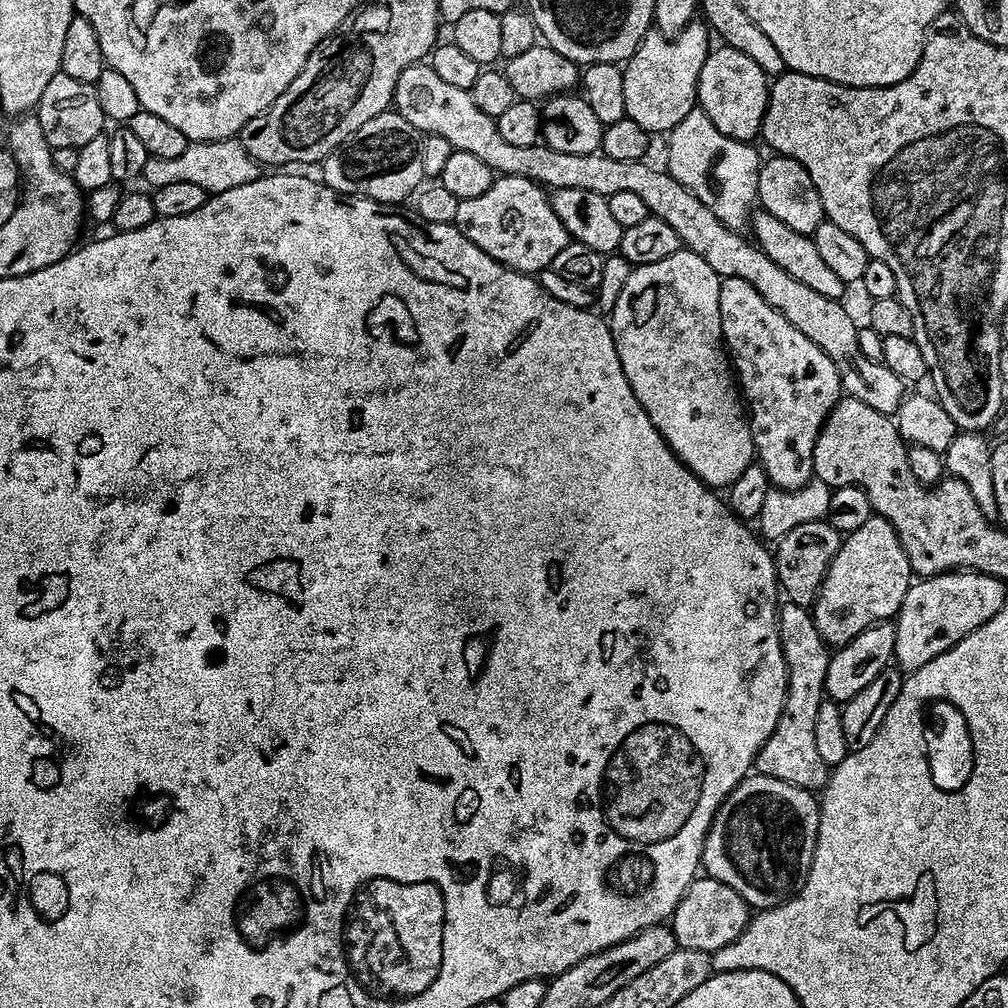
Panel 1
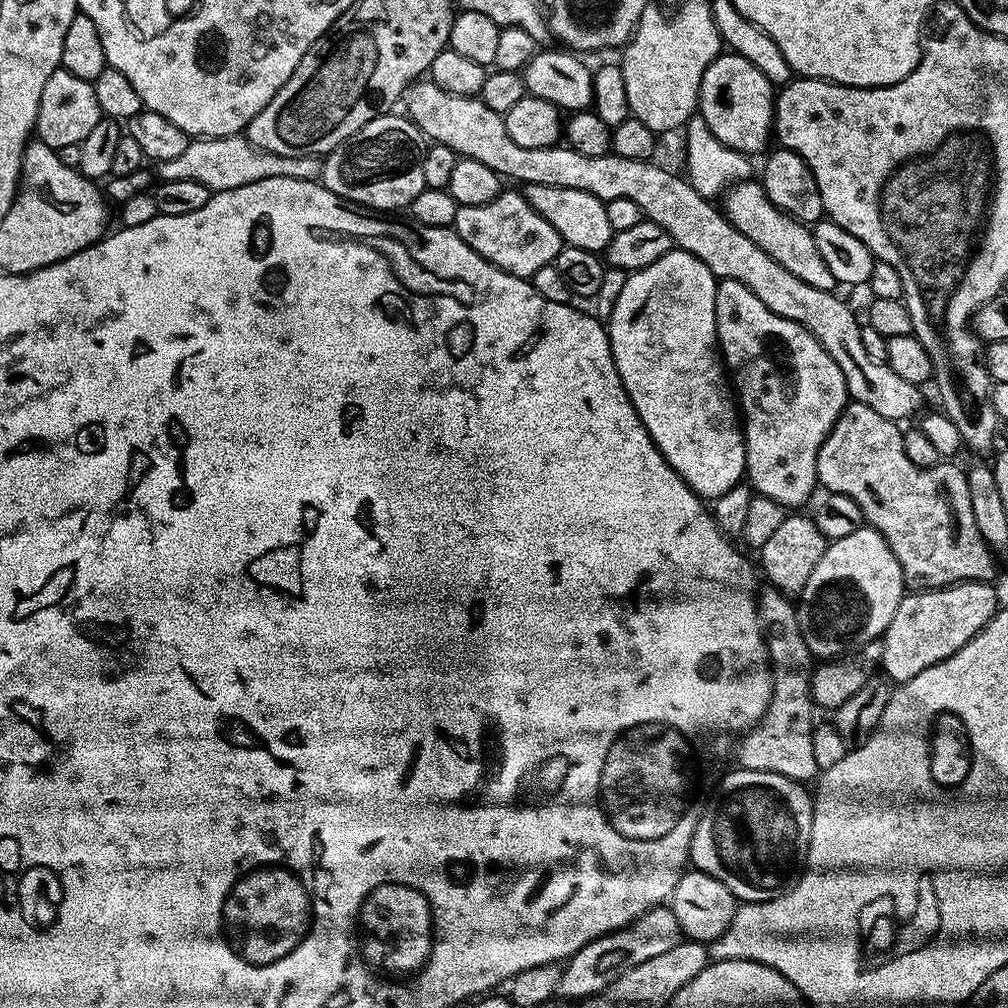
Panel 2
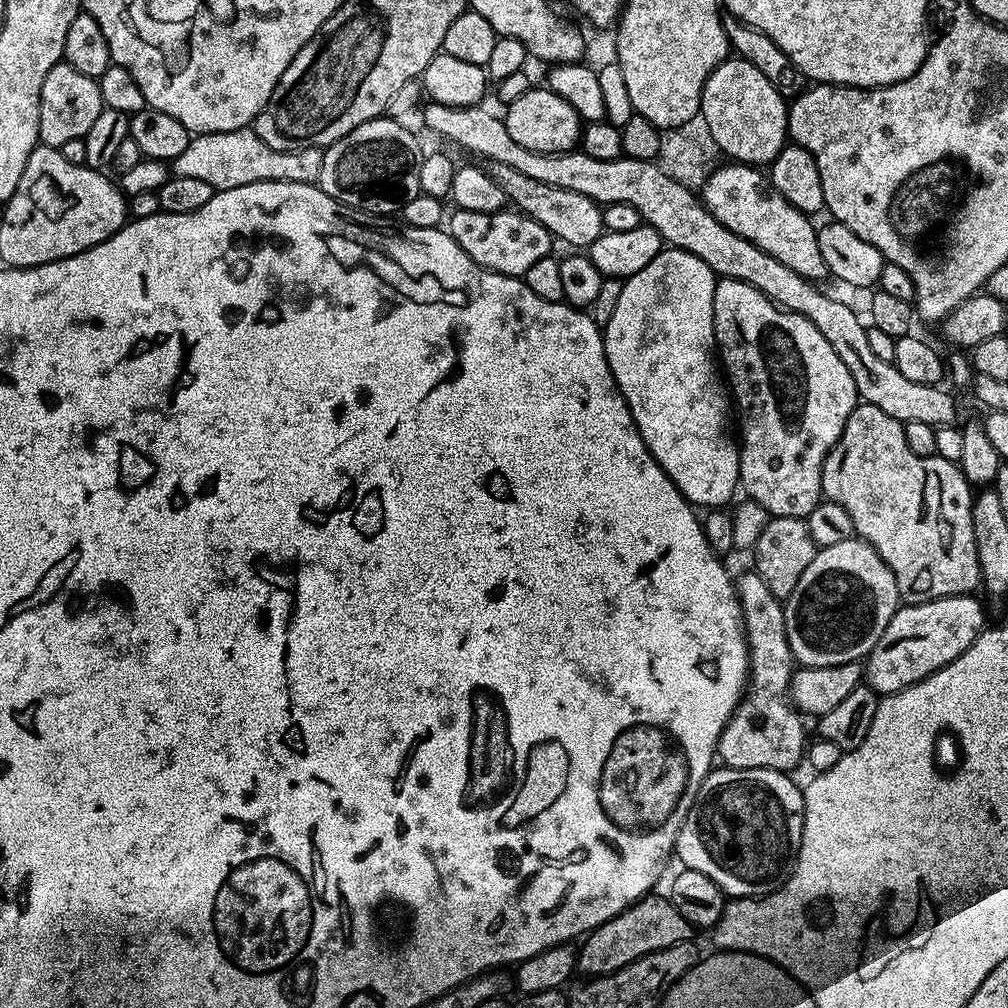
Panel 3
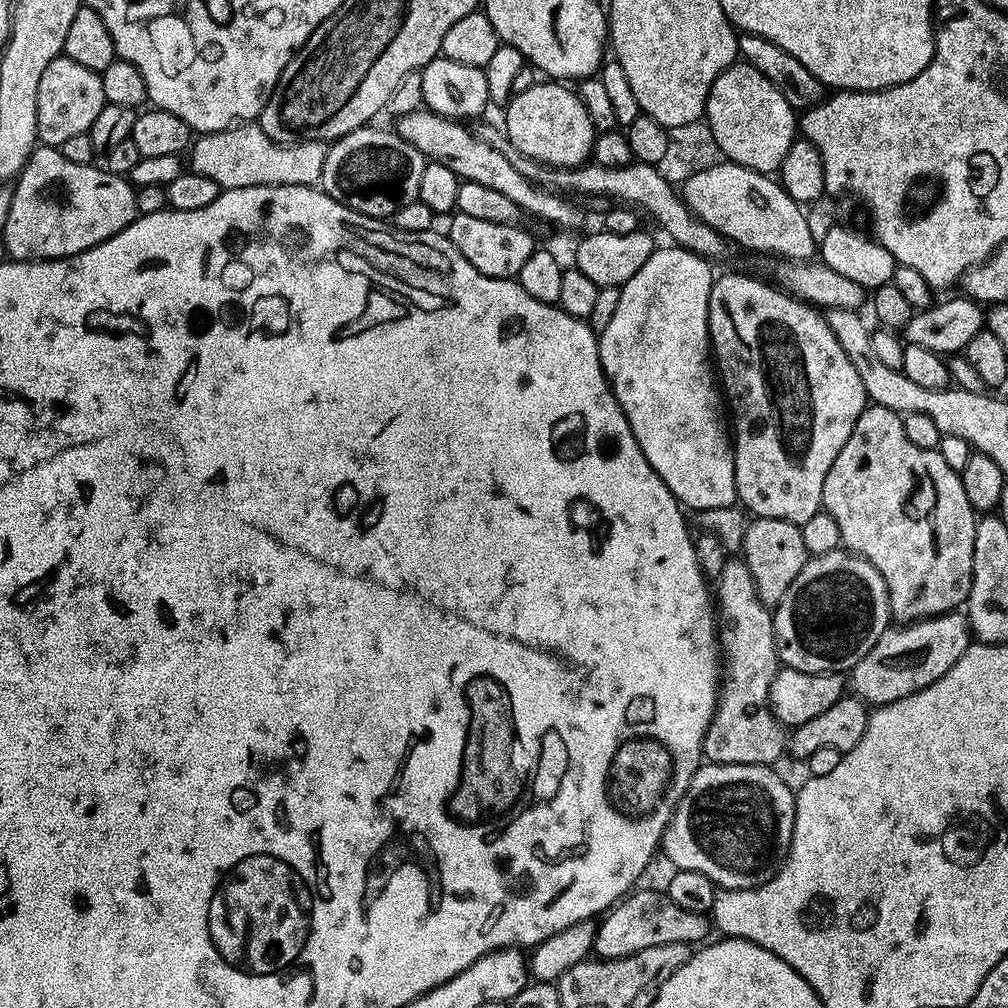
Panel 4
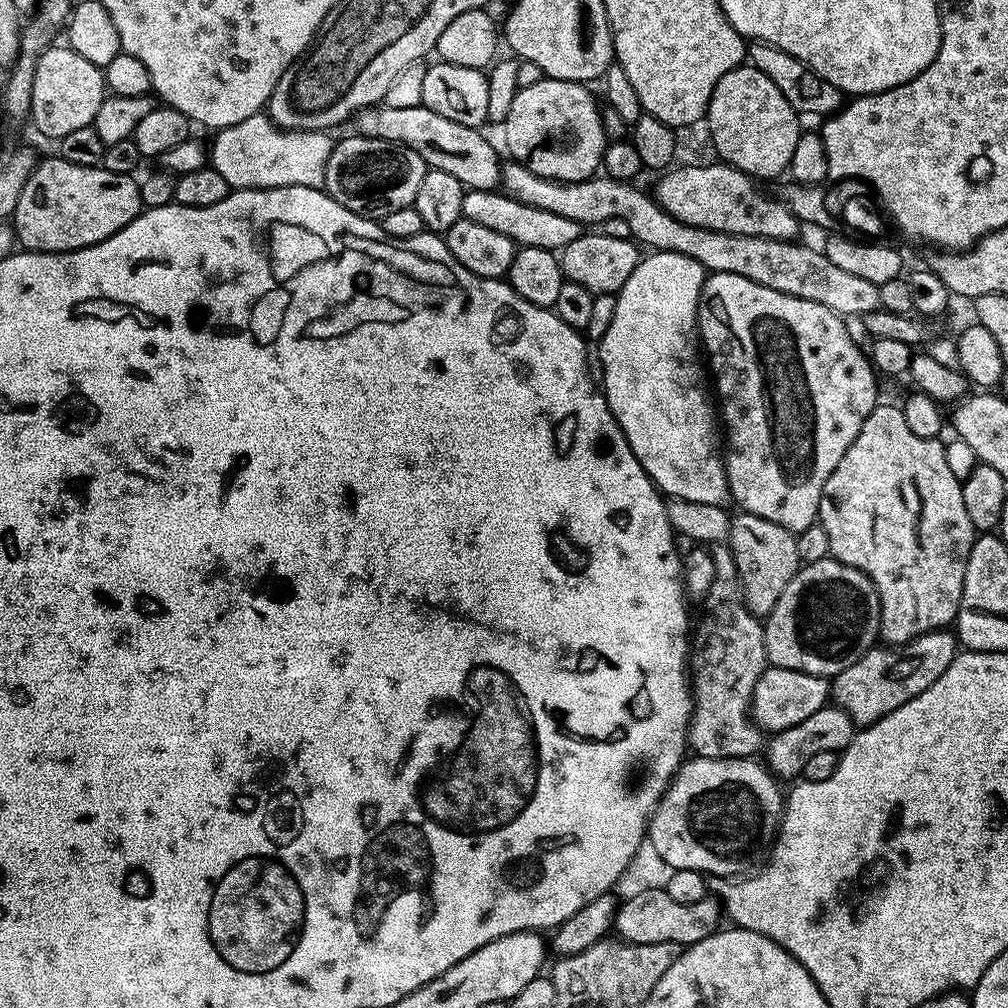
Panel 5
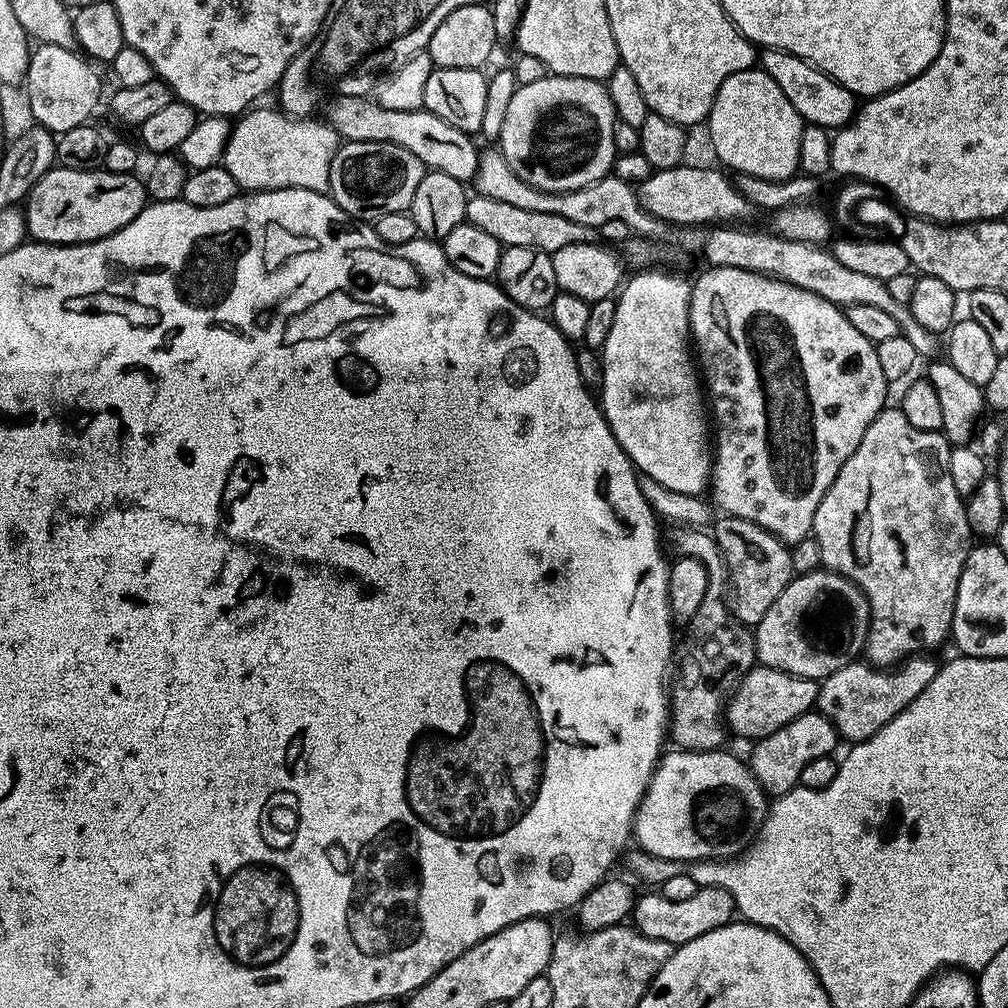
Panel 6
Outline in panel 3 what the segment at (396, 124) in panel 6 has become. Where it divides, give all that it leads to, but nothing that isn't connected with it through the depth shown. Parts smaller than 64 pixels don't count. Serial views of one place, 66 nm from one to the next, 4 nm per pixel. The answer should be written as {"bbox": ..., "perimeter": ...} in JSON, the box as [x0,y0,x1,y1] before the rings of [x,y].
{"bbox":[492,164,605,250],"perimeter":[[[492,164],[492,177],[502,186],[509,201],[524,215],[534,218],[557,241],[569,244],[569,249],[586,250],[598,237],[605,232],[604,213],[601,205],[586,198],[586,194],[578,194],[574,190],[562,190],[562,186],[546,186],[546,182],[537,182],[534,178],[513,170],[510,166]]]}

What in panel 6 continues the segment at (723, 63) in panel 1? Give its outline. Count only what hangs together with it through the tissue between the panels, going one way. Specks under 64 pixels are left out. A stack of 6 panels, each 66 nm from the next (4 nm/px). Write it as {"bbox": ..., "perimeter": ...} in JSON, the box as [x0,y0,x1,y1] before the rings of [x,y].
{"bbox":[706,67,806,180],"perimeter":[[[759,67],[730,74],[722,82],[706,123],[718,161],[725,169],[768,180],[788,180],[797,175],[798,146],[806,121],[790,106],[790,98],[778,90],[778,82]]]}

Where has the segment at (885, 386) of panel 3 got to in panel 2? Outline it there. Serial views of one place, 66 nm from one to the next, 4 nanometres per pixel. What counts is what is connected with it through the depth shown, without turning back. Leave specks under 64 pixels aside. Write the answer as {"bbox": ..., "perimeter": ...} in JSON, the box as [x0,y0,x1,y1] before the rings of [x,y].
{"bbox":[402,78,924,422],"perimeter":[[[421,78],[408,85],[402,97],[402,108],[406,113],[409,120],[418,126],[418,130],[422,133],[432,144],[441,144],[442,146],[450,146],[450,150],[456,152],[457,157],[473,160],[474,162],[482,162],[482,166],[490,166],[490,170],[494,170],[499,176],[505,181],[517,180],[520,186],[525,184],[541,184],[542,186],[566,186],[570,190],[586,190],[586,194],[594,194],[602,201],[610,201],[614,198],[630,198],[630,202],[638,202],[638,206],[644,211],[644,218],[646,220],[653,220],[658,226],[662,226],[662,230],[666,230],[666,234],[670,234],[673,245],[681,252],[688,252],[694,258],[698,258],[703,262],[708,269],[711,270],[713,276],[720,280],[733,280],[734,282],[742,282],[742,286],[746,286],[746,290],[750,290],[754,294],[754,298],[758,298],[758,302],[762,302],[762,306],[766,306],[766,310],[774,310],[774,314],[778,314],[782,318],[786,318],[790,322],[798,322],[802,327],[811,334],[811,336],[817,340],[821,346],[826,350],[826,354],[830,354],[830,358],[834,358],[834,362],[838,366],[838,370],[842,370],[842,378],[846,382],[848,387],[848,395],[857,404],[865,404],[870,406],[870,410],[876,411],[878,414],[882,414],[882,418],[887,420],[895,420],[897,422],[908,422],[912,415],[919,410],[924,404],[924,396],[919,387],[910,382],[906,382],[906,378],[902,378],[899,374],[894,374],[894,370],[889,364],[883,364],[882,362],[874,362],[870,359],[870,354],[866,354],[865,348],[862,346],[862,334],[860,329],[862,327],[861,321],[856,321],[856,316],[852,313],[852,308],[844,300],[839,300],[836,297],[835,291],[827,292],[826,290],[818,290],[815,286],[810,286],[810,282],[802,282],[802,278],[797,278],[794,274],[790,274],[790,270],[786,270],[786,266],[778,266],[778,262],[774,262],[774,258],[770,258],[770,254],[766,254],[766,250],[761,250],[755,242],[750,242],[750,238],[746,238],[746,234],[742,234],[742,230],[738,230],[732,223],[729,222],[728,217],[724,215],[723,211],[719,207],[716,208],[709,197],[703,196],[695,189],[695,187],[689,183],[683,175],[676,176],[675,171],[667,172],[664,169],[659,169],[655,164],[646,160],[635,160],[634,158],[622,158],[621,156],[613,156],[611,154],[607,156],[591,156],[590,154],[578,154],[578,150],[569,148],[563,143],[557,142],[550,146],[518,146],[518,142],[514,142],[514,138],[510,138],[510,134],[506,130],[506,122],[504,121],[503,115],[499,112],[495,112],[490,106],[483,103],[480,98],[475,96],[455,96],[450,94],[446,90],[442,90],[442,86],[438,86],[430,78]]]}

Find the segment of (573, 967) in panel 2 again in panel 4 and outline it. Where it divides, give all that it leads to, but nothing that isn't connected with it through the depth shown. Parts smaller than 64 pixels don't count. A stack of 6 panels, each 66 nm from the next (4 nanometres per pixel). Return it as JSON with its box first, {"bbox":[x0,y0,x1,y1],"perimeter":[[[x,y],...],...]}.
{"bbox":[594,891,710,959],"perimeter":[[[640,891],[629,892],[623,900],[611,905],[608,911],[603,913],[602,919],[596,926],[594,945],[595,955],[599,959],[626,958],[638,950],[657,948],[666,942],[682,942],[689,946],[696,946],[709,939],[710,920],[705,913],[682,910],[682,906],[677,906],[663,891]]]}

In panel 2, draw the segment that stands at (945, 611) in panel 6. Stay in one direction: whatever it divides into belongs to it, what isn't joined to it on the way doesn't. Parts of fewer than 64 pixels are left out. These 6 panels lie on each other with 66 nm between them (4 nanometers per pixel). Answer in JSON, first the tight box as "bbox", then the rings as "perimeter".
{"bbox":[816,402,998,589],"perimeter":[[[855,402],[845,404],[842,414],[838,418],[838,422],[834,422],[834,426],[830,430],[826,442],[822,442],[822,446],[818,450],[816,479],[819,487],[830,492],[846,494],[850,498],[854,498],[854,502],[858,502],[867,527],[876,528],[880,531],[882,538],[886,538],[890,550],[894,550],[894,556],[898,558],[898,562],[902,566],[905,585],[909,589],[949,588],[952,584],[961,584],[967,580],[995,581],[996,560],[998,560],[998,556],[997,553],[988,547],[988,544],[982,538],[982,534],[978,534],[978,522],[974,522],[974,506],[970,506],[970,486],[968,485],[965,469],[963,467],[955,468],[952,462],[941,462],[935,464],[932,468],[919,468],[918,466],[914,466],[914,462],[910,462],[910,458],[906,458],[906,450],[902,450],[903,437],[904,433],[901,425],[897,421],[882,418],[882,414],[870,410],[870,406],[866,406],[865,404],[857,404]]]}

